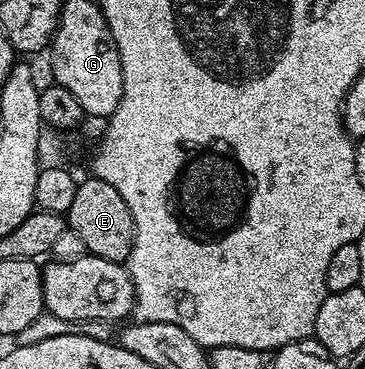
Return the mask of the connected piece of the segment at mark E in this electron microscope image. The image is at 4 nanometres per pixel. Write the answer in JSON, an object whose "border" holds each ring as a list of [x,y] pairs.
{"border":[[[92,175],[86,177],[86,181],[82,180],[75,191],[75,199],[67,214],[68,228],[73,229],[75,235],[79,235],[79,239],[83,239],[86,250],[92,256],[102,257],[114,263],[128,262],[133,246],[131,207],[127,207],[127,203],[123,203],[123,195],[119,195],[119,191],[115,191],[115,187],[111,187],[111,183],[103,183],[103,179]]]}

